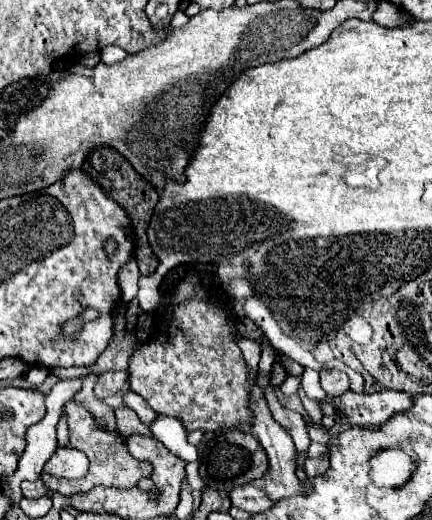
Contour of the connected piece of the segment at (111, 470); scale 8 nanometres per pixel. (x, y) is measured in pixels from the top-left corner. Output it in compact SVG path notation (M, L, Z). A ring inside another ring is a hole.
M68 402L66 404L66 416L68 416L68 428L70 428L70 444L68 446L82 450L90 458L92 468L88 468L88 474L78 478L78 480L66 480L66 478L56 478L56 476L44 474L42 480L50 490L72 496L78 492L88 492L90 488L100 486L100 484L102 486L114 486L114 488L134 488L138 484L138 480L152 474L150 472L152 466L148 462L140 462L128 454L128 450L124 446L124 438L120 434L108 434L100 428L94 428L94 420L84 408ZM78 428L84 428L84 430L78 430Z

